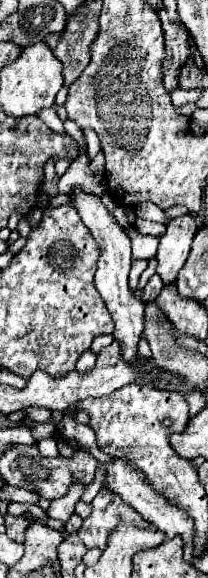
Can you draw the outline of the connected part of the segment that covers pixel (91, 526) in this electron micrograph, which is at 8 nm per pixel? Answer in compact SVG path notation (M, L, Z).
M102 488L92 500L92 514L84 520L82 528L78 530L78 538L88 548L104 550L110 534L118 524L150 528L150 522L142 520L142 516L134 512L134 508L130 508L128 504L122 504L120 496L114 496L114 492L106 492L106 488Z

